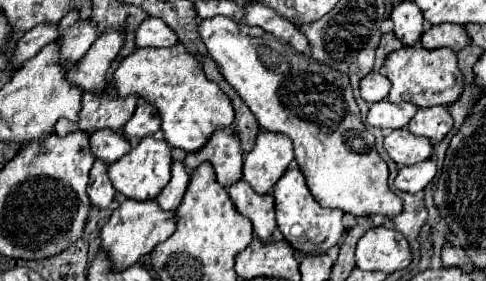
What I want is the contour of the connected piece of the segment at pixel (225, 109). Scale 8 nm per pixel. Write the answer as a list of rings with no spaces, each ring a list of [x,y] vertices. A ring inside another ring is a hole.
[[[148,17],[136,31],[136,45],[160,49],[136,49],[130,57],[122,59],[114,73],[114,85],[118,95],[142,95],[158,109],[164,139],[172,147],[196,153],[208,143],[214,131],[228,127],[234,121],[234,109],[228,95],[206,77],[202,63],[198,63],[198,59],[190,55],[182,43],[178,43],[176,33],[162,19]]]

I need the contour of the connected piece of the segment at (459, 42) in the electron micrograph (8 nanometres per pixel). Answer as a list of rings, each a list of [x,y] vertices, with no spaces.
[[[446,23],[444,27],[432,27],[428,29],[422,39],[420,45],[424,49],[440,49],[440,47],[450,47],[452,51],[460,51],[470,43],[470,37],[466,33],[464,27],[460,25],[450,25]]]

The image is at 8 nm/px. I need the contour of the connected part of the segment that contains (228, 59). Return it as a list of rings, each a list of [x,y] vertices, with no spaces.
[[[218,15],[208,21],[200,19],[198,29],[208,53],[214,57],[226,81],[236,89],[246,107],[256,115],[258,123],[266,131],[288,135],[294,141],[296,163],[304,173],[308,189],[322,207],[340,209],[354,217],[382,215],[384,219],[390,219],[402,213],[402,199],[388,189],[388,165],[374,149],[374,135],[360,121],[360,107],[354,99],[348,75],[318,61],[312,63],[312,59],[308,61],[306,55],[294,53],[290,45],[284,45],[276,37],[228,17]]]

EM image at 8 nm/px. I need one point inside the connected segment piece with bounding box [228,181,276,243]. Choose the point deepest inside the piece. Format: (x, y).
(259, 209)

